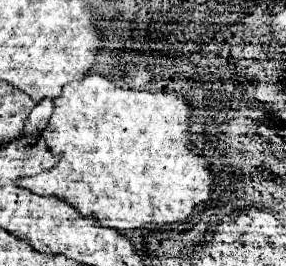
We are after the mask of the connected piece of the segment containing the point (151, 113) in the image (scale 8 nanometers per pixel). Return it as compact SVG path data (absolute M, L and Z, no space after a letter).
M93 73L81 81L65 85L63 93L53 103L53 115L49 125L41 131L41 137L45 139L49 151L53 155L61 155L61 159L55 167L45 171L45 175L17 179L19 187L37 195L57 195L75 207L83 217L95 217L97 225L115 231L145 229L155 223L183 223L199 203L211 197L211 165L191 143L193 107L181 93L121 89L105 77Z

